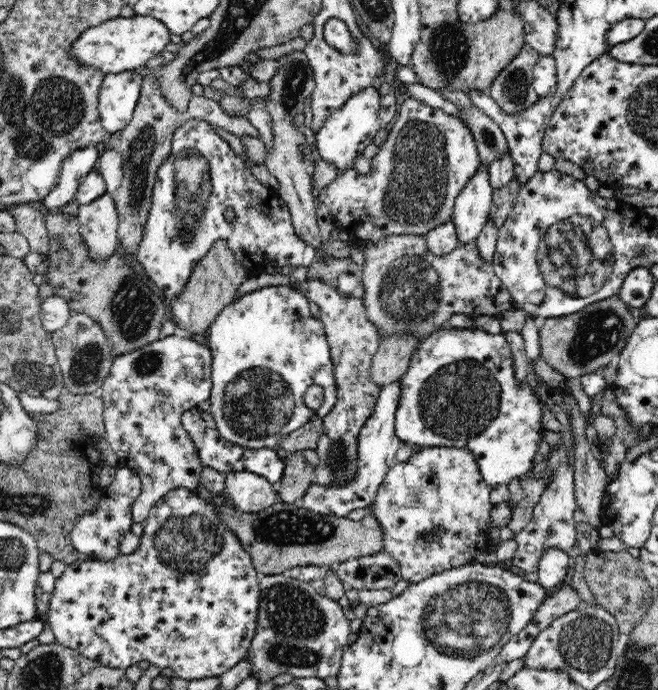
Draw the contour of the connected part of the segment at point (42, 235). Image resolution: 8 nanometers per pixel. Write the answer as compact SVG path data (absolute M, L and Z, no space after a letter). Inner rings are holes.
M20 203L9 212L16 221L18 231L28 242L31 250L43 255L49 254L50 239L45 223L45 211L39 204Z

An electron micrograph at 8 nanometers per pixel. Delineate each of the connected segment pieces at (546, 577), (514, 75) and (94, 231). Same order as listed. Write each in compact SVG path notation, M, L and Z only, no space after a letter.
M548 548L540 556L537 569L538 584L542 587L562 585L568 572L568 560L570 557L566 551L560 548Z
M525 44L516 58L491 82L489 94L507 114L518 114L539 99L533 87L533 72L540 58Z
M104 191L98 198L81 205L77 214L82 238L88 245L89 257L104 260L118 250L118 209L114 193Z

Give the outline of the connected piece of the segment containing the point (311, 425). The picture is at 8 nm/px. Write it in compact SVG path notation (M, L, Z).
M315 412L308 422L282 437L278 442L278 446L291 453L302 452L307 448L316 449L318 438L320 438L322 432L323 417Z

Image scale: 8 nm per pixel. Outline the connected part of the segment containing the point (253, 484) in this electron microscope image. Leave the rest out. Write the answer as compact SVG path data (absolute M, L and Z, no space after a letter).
M250 471L226 475L223 498L232 500L232 506L244 513L260 512L279 500L276 486Z

